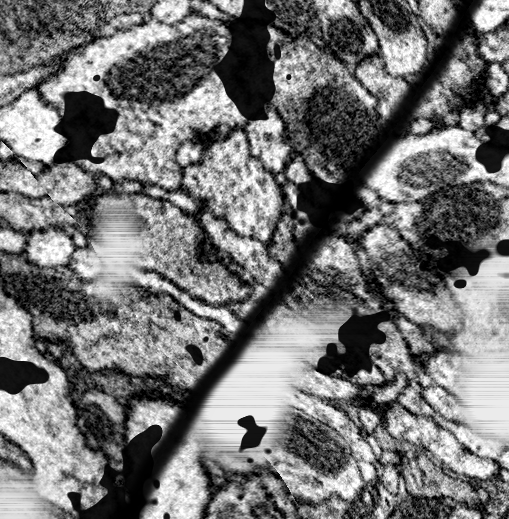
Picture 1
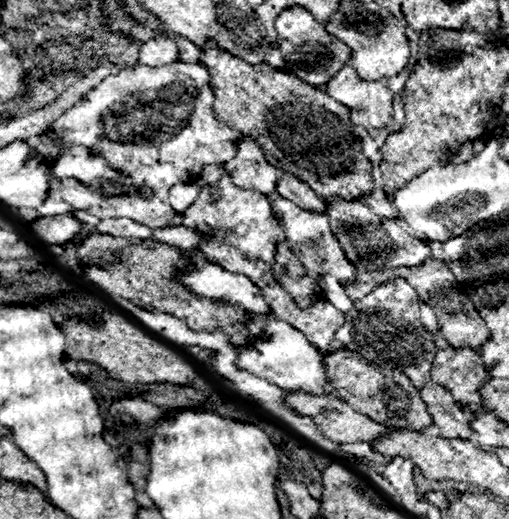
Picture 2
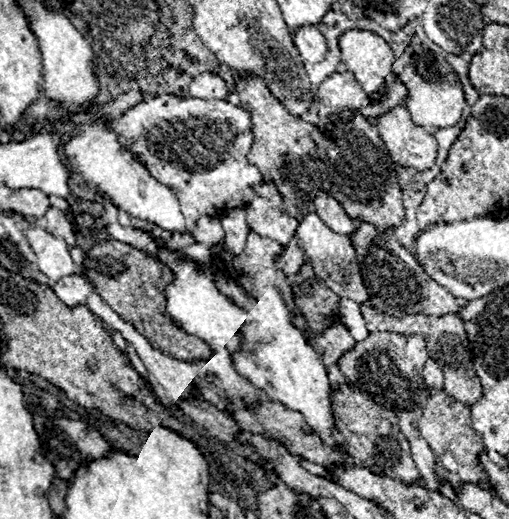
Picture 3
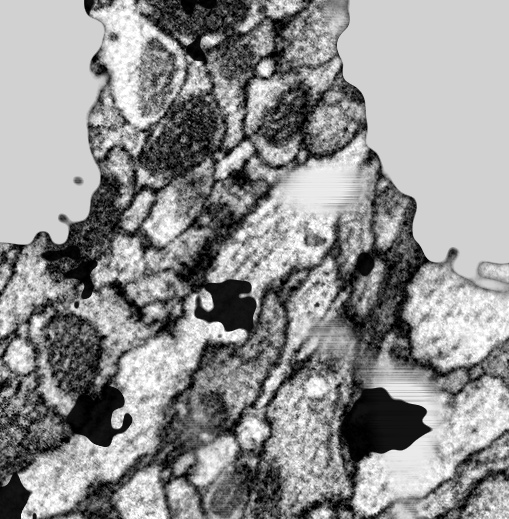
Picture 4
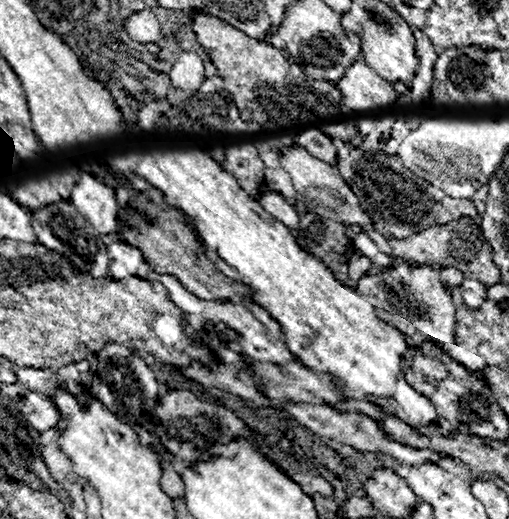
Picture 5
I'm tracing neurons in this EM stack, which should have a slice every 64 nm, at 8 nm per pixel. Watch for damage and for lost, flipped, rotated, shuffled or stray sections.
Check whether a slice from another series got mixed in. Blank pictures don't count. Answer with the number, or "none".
none

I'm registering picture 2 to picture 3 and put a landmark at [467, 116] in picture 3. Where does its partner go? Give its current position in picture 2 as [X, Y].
[409, 57]

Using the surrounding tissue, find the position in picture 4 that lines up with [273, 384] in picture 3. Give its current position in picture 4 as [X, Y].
[321, 217]

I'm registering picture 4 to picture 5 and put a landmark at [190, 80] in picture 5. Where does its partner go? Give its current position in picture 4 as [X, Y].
[34, 353]

